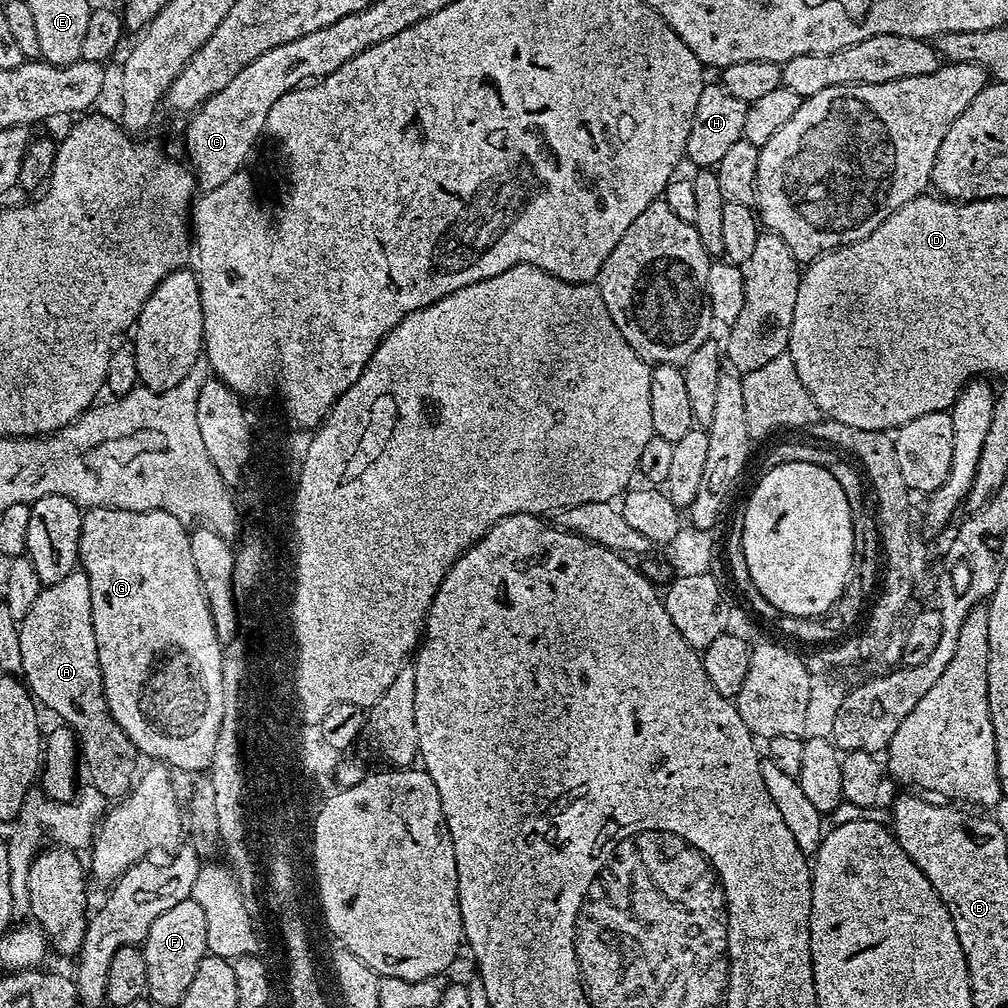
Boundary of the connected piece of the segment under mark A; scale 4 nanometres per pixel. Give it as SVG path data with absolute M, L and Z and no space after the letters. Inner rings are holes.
M77 570L62 578L62 582L41 587L38 598L34 598L34 606L30 606L26 618L19 621L19 625L22 642L22 679L28 685L29 692L43 707L45 704L60 719L57 721L63 722L75 732L83 767L84 764L88 767L88 780L92 783L89 785L98 794L104 794L109 802L119 801L134 787L138 776L138 753L126 730L122 730L122 726L114 722L104 697L102 670L98 666L98 646L94 642L90 584L84 571Z

